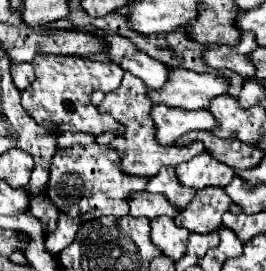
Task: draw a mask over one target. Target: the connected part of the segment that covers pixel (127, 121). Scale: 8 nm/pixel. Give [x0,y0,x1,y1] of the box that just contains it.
[97,72,203,176]

